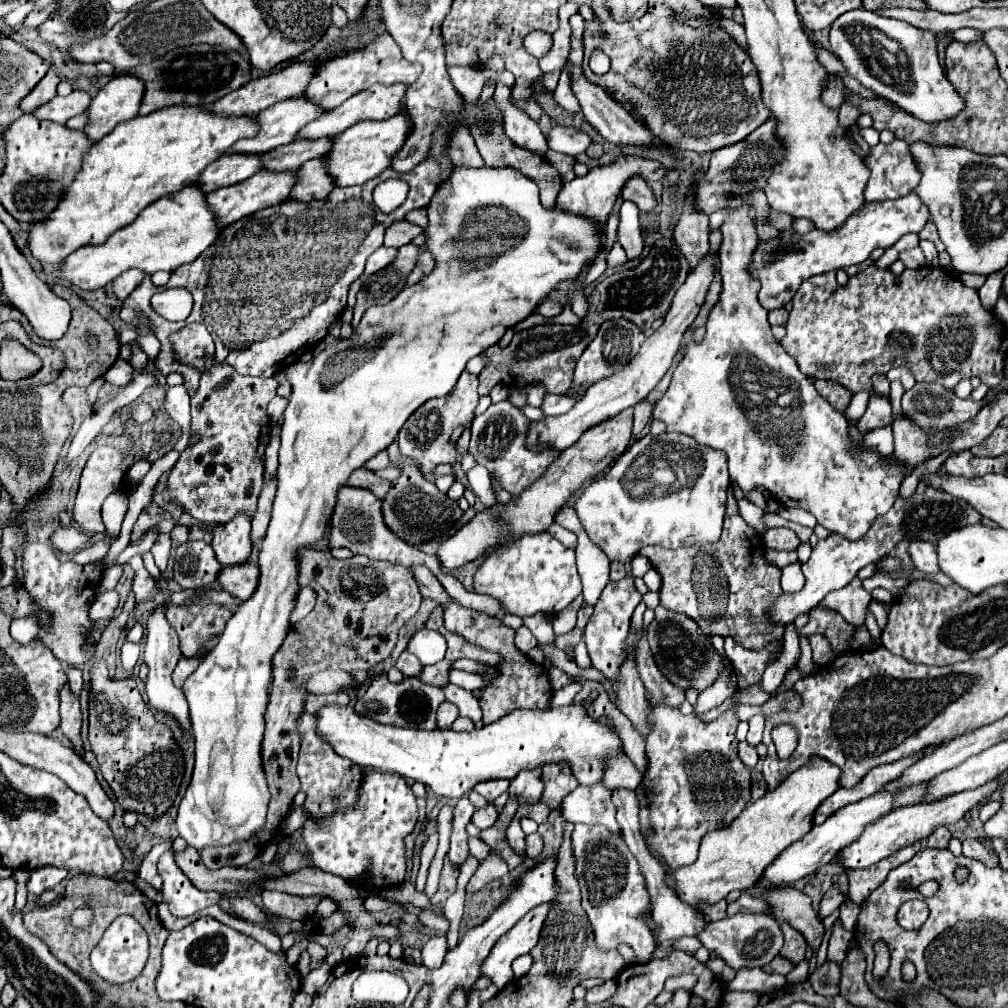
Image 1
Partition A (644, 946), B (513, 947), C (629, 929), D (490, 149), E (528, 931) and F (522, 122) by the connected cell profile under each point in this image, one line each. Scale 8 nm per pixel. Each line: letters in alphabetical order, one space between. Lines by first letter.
A C
B E
D
F

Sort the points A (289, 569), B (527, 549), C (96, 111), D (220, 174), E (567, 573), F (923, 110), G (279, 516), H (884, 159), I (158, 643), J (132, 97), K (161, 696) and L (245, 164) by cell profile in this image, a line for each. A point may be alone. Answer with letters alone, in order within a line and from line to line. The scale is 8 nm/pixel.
A G
B E
C J
D L
F
H
I K

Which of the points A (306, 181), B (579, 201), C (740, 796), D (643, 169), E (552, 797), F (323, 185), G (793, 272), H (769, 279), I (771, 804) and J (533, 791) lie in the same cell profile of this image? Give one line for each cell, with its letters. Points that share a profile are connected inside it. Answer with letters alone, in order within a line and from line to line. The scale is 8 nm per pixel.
A F
B D
C
E
G H
I
J

